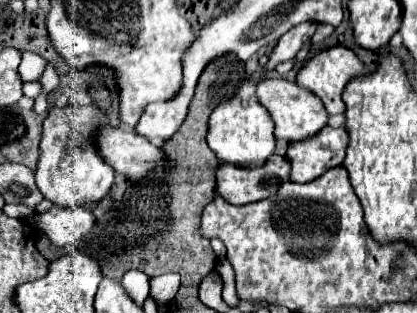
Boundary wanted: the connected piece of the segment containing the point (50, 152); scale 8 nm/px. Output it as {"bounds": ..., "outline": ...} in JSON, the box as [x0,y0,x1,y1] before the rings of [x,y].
{"bounds":[36,81,114,209],"outline":[[[94,81],[90,97],[94,101],[90,107],[54,107],[50,109],[44,121],[36,185],[44,199],[52,201],[58,207],[92,209],[108,195],[114,183],[114,171],[110,169],[110,165],[98,159],[92,141],[92,131],[106,123],[106,107],[110,103],[110,93],[98,81]]]}

